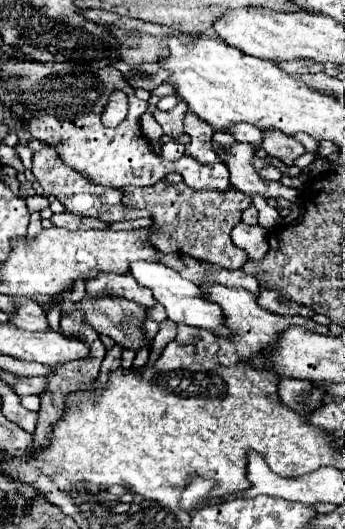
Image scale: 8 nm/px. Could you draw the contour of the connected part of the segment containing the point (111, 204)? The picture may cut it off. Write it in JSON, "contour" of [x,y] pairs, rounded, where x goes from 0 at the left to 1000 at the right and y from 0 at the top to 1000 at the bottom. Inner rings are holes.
{"contour":[[[128,272],[122,284],[110,284],[99,291],[99,314],[93,314],[93,329],[104,336],[104,344],[122,352],[133,371],[162,371],[203,405],[226,405],[226,408],[272,408],[296,420],[359,420],[359,416],[394,416],[394,412],[417,412],[429,408],[429,401],[417,397],[388,397],[388,393],[365,393],[354,389],[354,371],[359,363],[348,355],[319,355],[319,352],[296,352],[296,348],[267,348],[238,325],[203,318],[197,310],[186,310],[180,295],[162,287],[157,276]]]}

